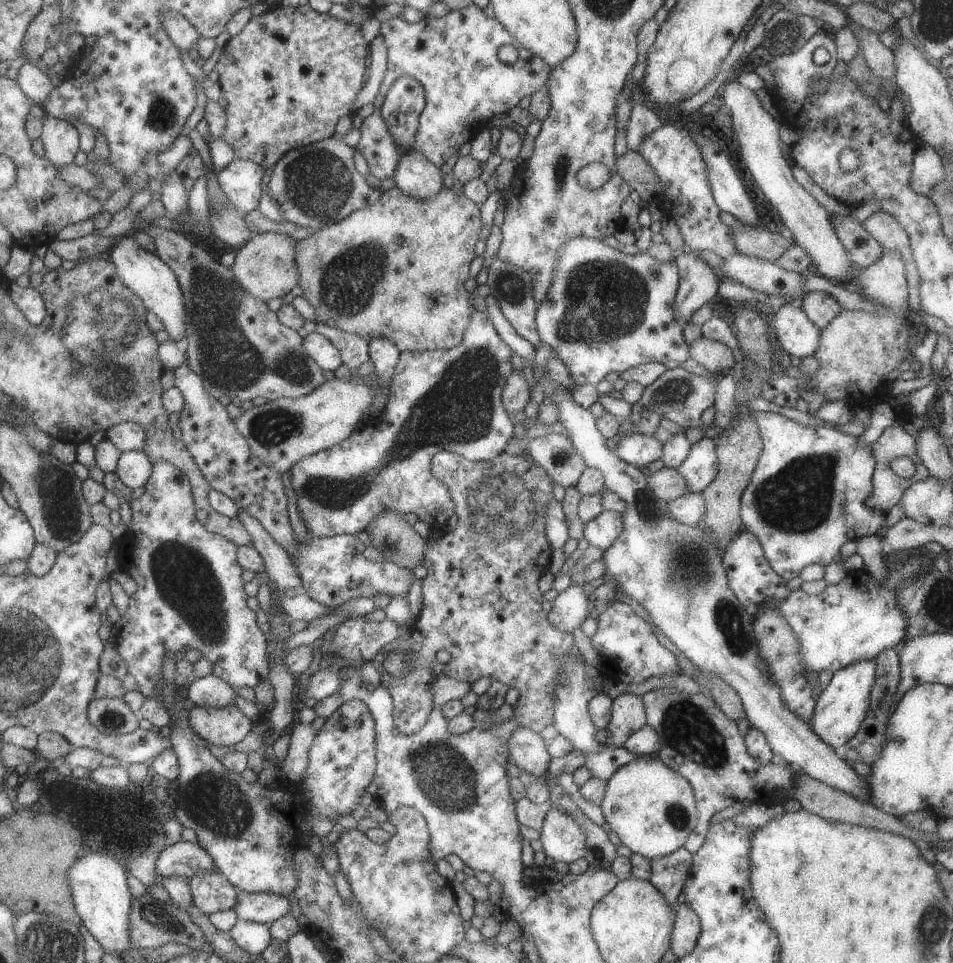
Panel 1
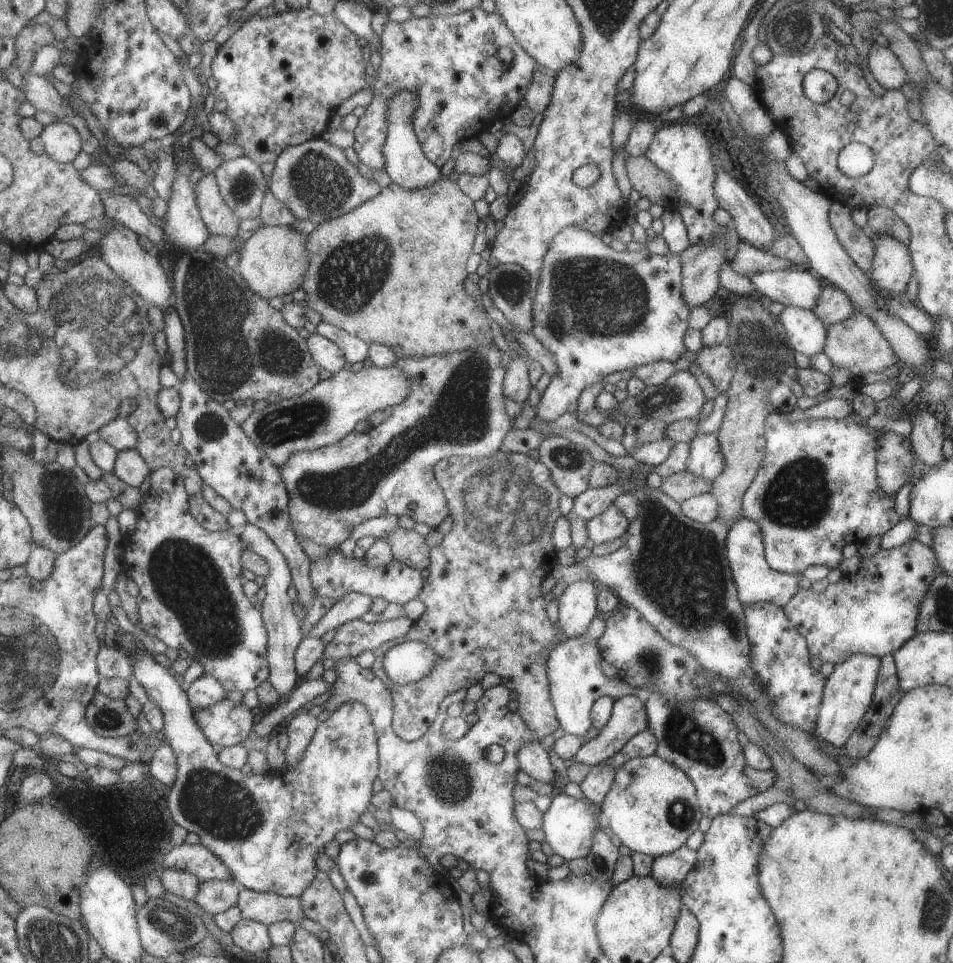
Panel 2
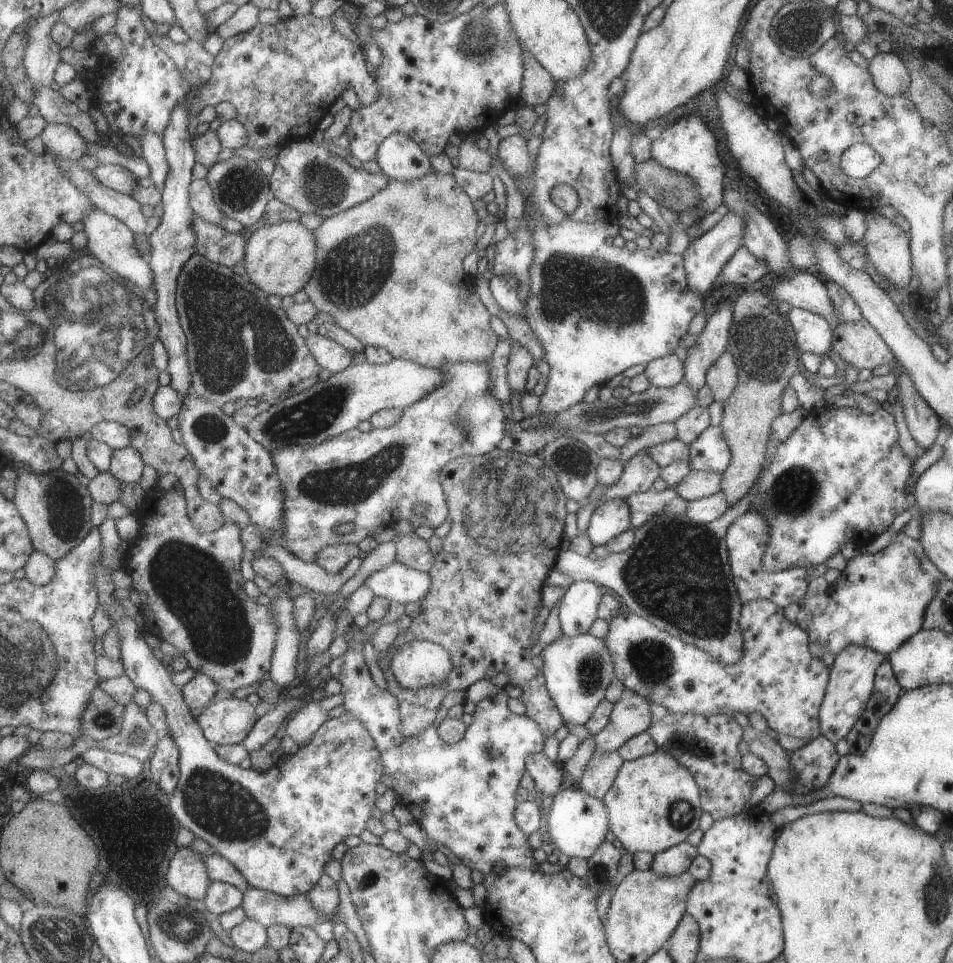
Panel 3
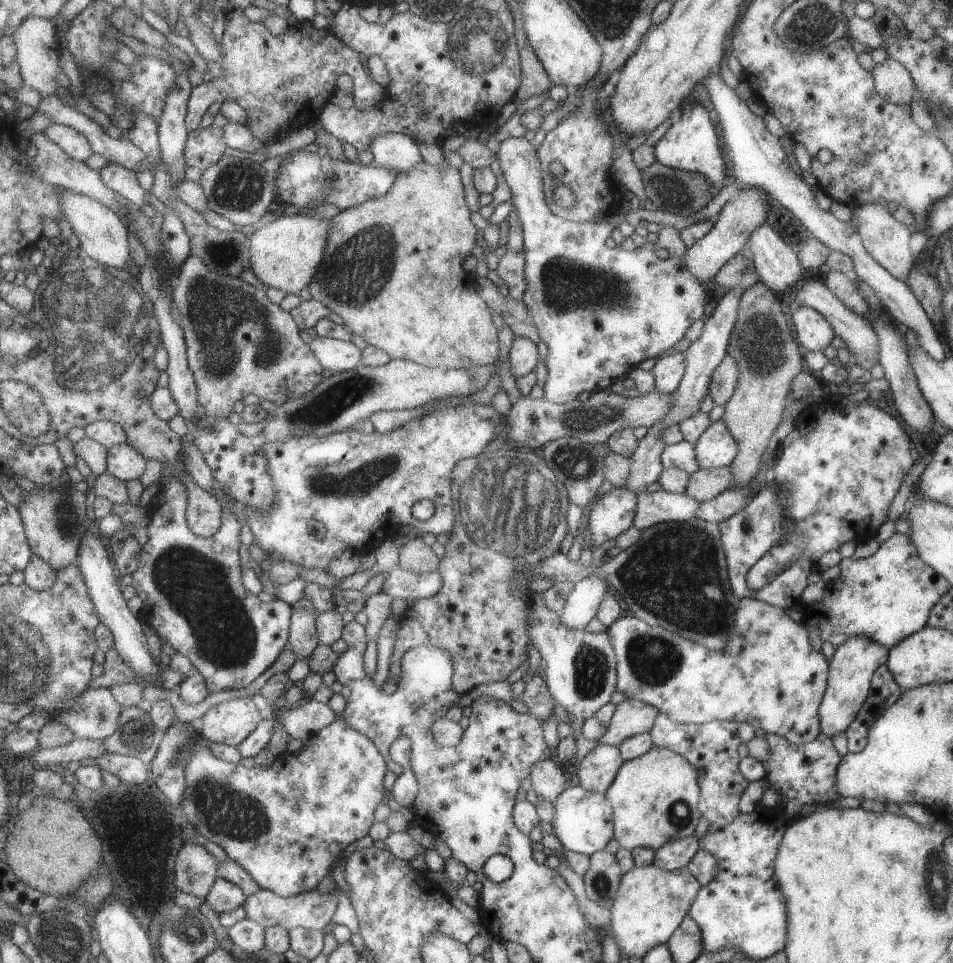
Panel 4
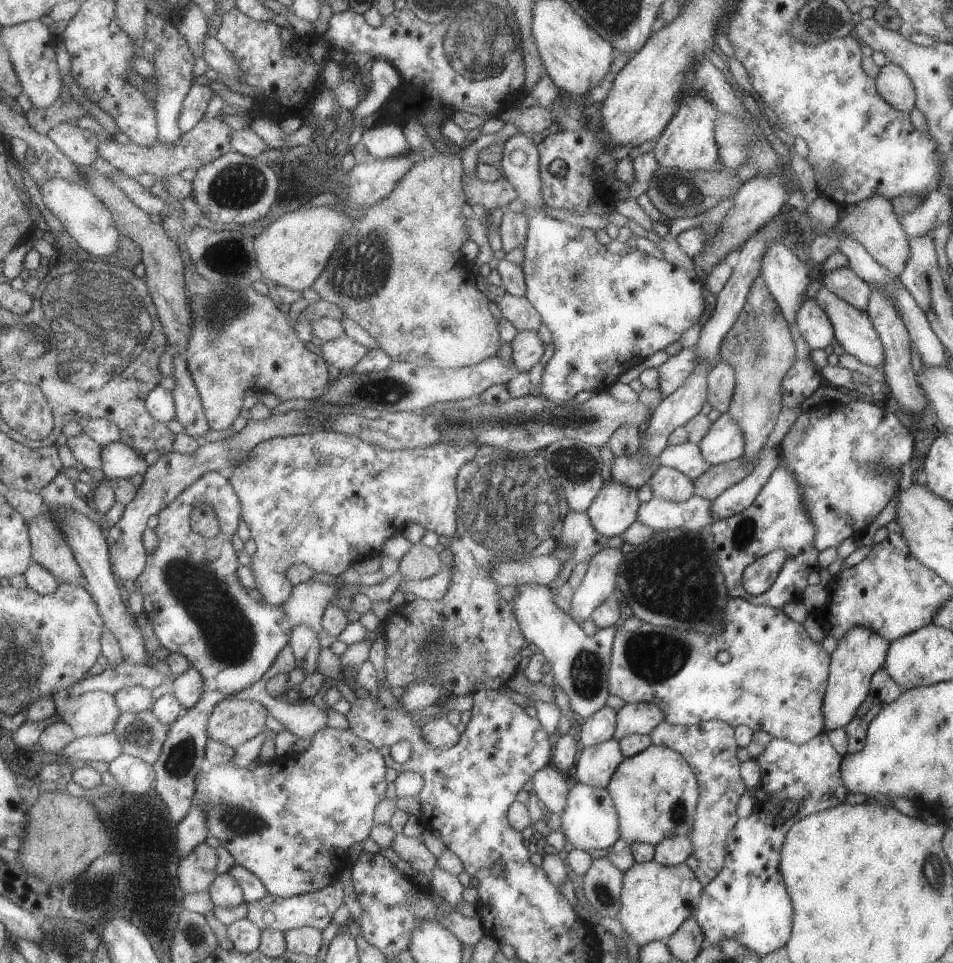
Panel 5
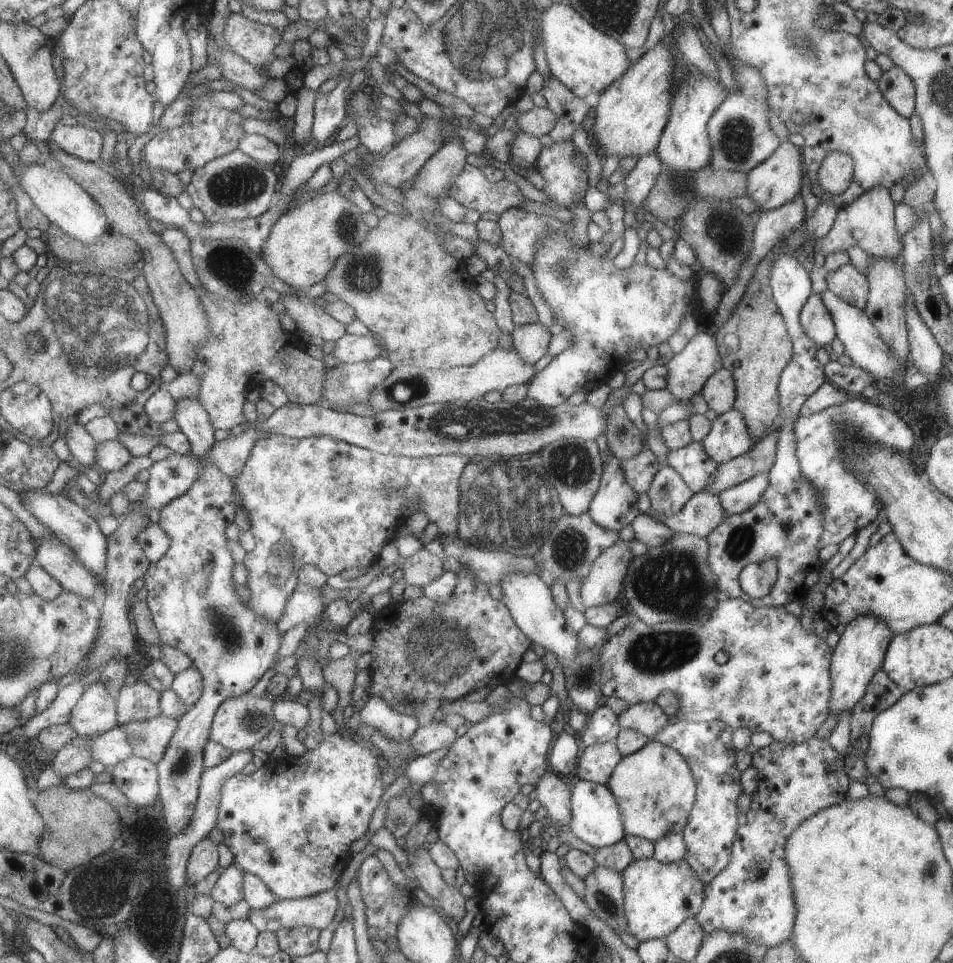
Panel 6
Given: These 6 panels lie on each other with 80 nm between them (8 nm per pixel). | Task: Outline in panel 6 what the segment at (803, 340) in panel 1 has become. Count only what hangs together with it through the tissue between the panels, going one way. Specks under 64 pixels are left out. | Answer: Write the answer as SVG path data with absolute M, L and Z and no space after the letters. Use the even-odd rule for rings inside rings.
M811 293L800 310L799 322L805 335L817 347L830 344L836 337L834 322L819 293Z

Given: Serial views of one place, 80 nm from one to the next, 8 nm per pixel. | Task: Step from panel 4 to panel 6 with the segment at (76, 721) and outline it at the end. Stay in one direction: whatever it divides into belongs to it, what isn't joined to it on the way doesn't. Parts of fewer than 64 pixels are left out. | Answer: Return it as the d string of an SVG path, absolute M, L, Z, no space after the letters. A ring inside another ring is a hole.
M93 683L74 706L70 723L79 735L95 736L118 725L118 704L104 683Z

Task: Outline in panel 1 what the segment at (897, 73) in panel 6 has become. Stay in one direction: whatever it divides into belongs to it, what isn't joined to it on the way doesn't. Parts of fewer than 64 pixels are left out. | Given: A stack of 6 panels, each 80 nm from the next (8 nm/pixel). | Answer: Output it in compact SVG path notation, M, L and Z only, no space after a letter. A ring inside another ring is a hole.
M861 27L857 37L863 58L869 70L880 79L895 76L895 59L890 47L886 47L877 34Z

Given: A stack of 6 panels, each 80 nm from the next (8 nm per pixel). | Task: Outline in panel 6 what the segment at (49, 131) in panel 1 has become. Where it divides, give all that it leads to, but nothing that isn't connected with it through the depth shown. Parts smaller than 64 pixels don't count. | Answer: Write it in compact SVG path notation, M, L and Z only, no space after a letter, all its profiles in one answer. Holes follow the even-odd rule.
M81 125L57 127L51 141L87 162L99 162L103 152L103 134Z

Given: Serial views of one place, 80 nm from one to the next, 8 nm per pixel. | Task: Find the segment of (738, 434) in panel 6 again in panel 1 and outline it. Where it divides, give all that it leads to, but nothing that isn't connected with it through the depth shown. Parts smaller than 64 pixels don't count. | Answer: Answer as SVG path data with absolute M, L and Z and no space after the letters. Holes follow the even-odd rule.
M715 438L699 439L691 445L687 458L675 469L691 493L702 492L717 474L716 443Z

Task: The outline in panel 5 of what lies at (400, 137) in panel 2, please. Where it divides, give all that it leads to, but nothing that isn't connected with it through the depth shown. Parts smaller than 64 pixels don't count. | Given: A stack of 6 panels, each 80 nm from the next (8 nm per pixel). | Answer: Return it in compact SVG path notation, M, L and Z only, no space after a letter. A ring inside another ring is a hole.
M395 122L373 125L363 132L361 142L379 160L413 152L403 134L403 128Z

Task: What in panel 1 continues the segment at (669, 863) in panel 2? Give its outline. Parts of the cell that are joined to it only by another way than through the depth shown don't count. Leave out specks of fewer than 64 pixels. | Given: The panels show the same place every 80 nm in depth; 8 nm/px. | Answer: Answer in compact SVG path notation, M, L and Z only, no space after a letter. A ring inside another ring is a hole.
M684 847L650 860L648 881L670 902L672 908L675 908L677 895L682 890L691 863L692 854Z

